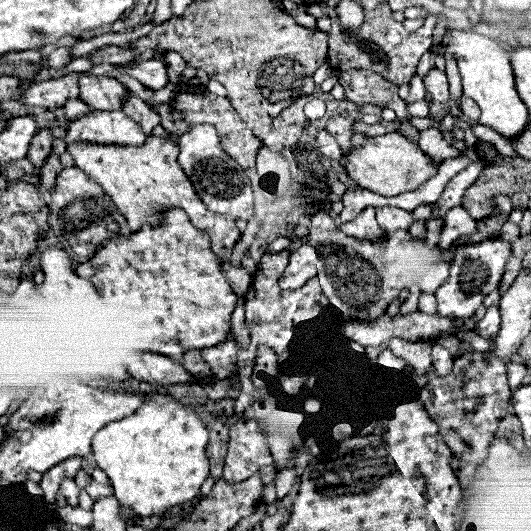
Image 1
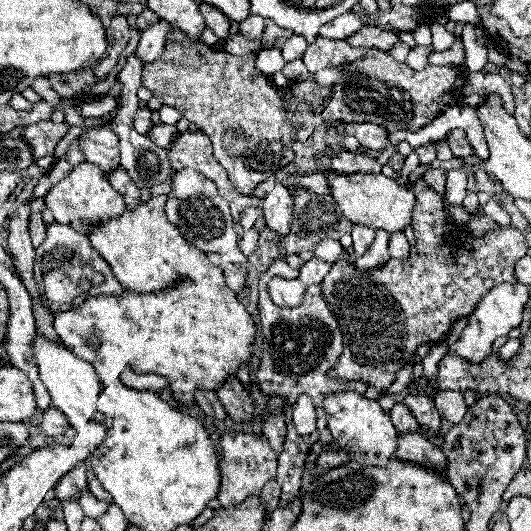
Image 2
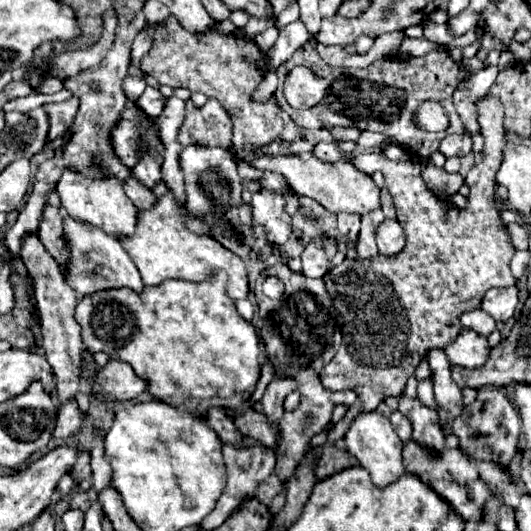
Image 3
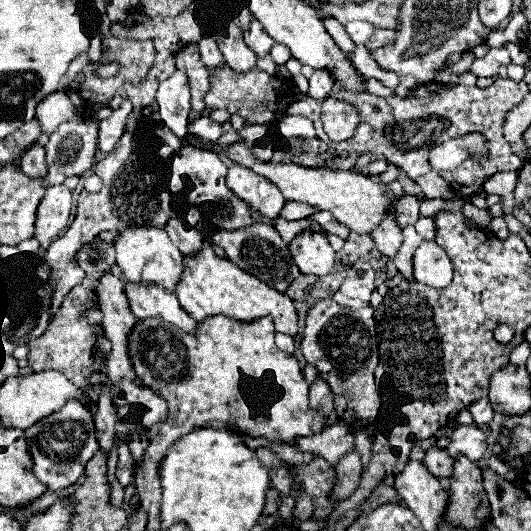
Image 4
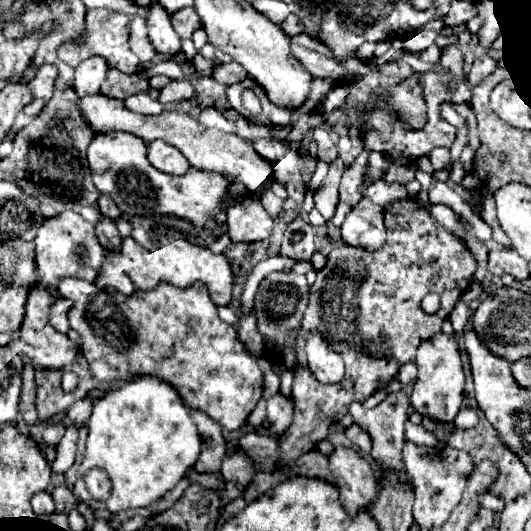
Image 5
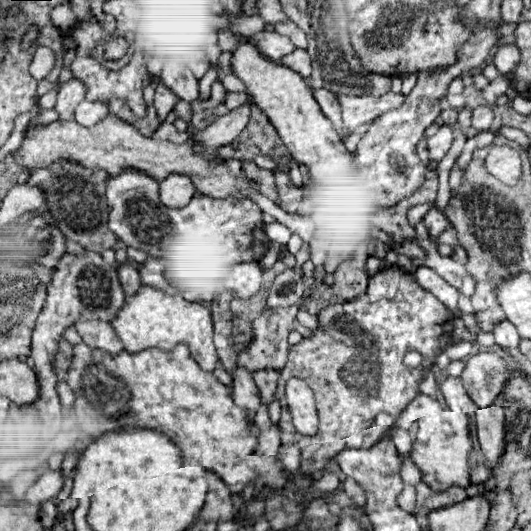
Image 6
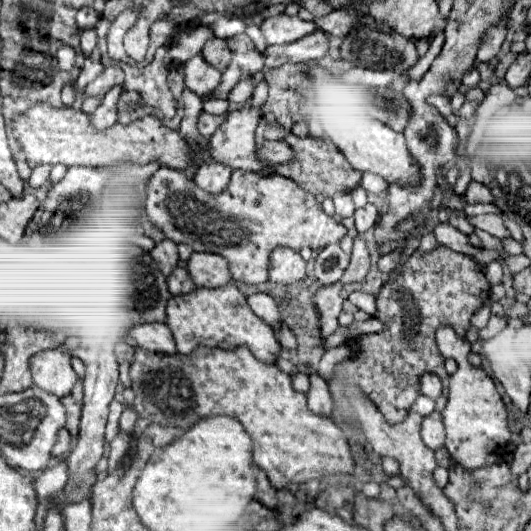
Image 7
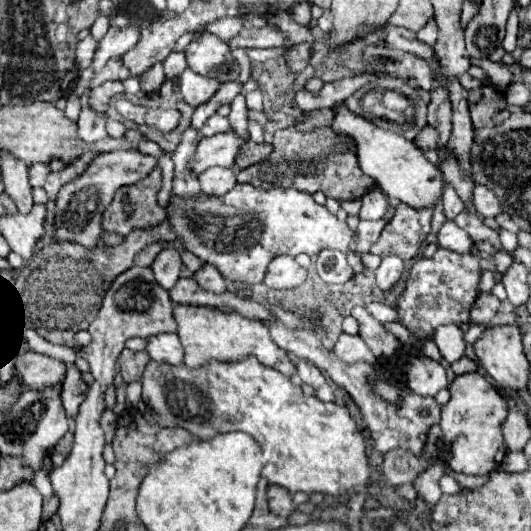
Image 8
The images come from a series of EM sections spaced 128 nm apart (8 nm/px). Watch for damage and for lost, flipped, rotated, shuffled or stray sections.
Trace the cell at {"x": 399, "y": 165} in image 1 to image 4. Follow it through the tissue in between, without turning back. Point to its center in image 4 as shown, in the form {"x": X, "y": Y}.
{"x": 354, "y": 200}

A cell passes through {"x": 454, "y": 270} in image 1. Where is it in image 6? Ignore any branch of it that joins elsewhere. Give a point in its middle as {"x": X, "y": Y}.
{"x": 442, "y": 447}

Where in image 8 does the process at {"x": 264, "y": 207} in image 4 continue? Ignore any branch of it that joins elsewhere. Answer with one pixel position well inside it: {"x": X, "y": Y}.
{"x": 217, "y": 181}

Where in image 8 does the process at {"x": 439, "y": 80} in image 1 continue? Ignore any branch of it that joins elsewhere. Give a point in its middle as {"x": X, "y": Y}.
{"x": 485, "y": 201}

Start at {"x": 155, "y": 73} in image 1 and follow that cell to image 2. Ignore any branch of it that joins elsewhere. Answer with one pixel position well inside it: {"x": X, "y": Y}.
{"x": 143, "y": 119}

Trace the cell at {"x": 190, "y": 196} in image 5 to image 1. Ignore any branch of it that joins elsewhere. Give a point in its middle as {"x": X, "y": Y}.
{"x": 100, "y": 93}

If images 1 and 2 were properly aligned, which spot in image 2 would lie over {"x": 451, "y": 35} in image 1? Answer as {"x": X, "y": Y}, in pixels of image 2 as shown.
{"x": 460, "y": 77}

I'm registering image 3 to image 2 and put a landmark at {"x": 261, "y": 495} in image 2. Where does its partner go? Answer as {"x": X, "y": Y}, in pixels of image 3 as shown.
{"x": 261, "y": 495}

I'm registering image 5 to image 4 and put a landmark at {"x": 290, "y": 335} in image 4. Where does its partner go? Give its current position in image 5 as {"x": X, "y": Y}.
{"x": 220, "y": 291}

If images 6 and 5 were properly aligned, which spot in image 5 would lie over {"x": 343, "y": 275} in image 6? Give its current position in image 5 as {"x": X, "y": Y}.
{"x": 357, "y": 221}

